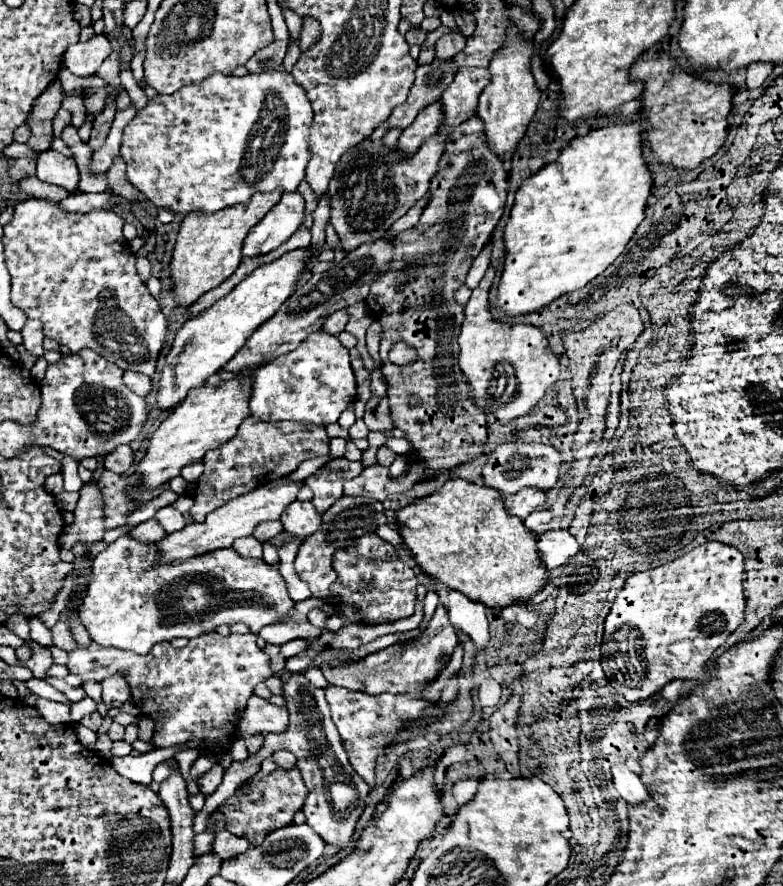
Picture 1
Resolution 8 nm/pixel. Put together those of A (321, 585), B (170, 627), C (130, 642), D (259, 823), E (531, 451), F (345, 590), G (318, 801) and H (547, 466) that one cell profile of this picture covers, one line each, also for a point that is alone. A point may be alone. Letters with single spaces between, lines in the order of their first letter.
A
B C
D
E H
F
G

